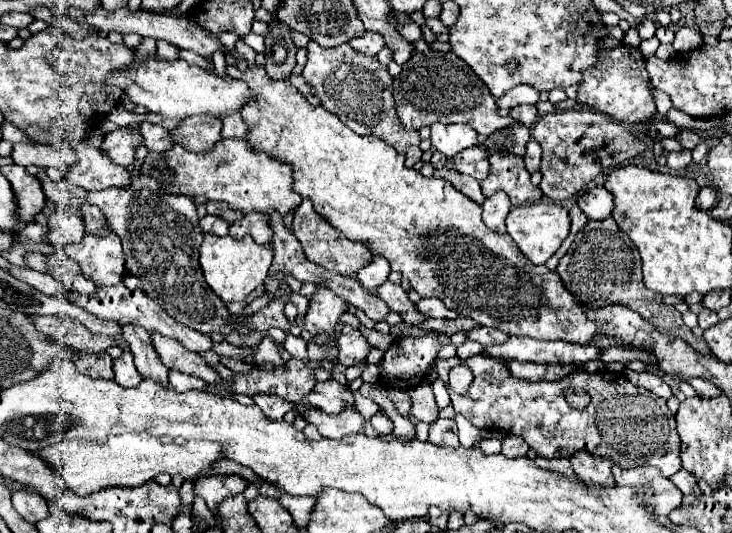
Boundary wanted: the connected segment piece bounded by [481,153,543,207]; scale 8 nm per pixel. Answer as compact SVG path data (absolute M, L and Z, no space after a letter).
M489 155L491 171L481 181L481 191L485 197L493 195L495 191L505 191L509 201L517 207L521 203L533 203L543 197L541 189L535 187L529 179L529 171L523 165L523 157L517 155Z

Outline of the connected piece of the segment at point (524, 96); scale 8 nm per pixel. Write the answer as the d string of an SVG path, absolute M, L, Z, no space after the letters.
M517 85L509 93L505 93L503 97L497 99L497 107L513 109L517 105L529 105L529 103L537 103L537 101L539 101L539 93L531 85Z

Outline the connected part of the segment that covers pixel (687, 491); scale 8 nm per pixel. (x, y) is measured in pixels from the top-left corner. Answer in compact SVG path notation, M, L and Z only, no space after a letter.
M683 469L679 473L675 473L671 477L673 485L683 493L683 495L701 495L701 489L697 487L697 481L693 481L693 477L689 477L689 473L685 473Z

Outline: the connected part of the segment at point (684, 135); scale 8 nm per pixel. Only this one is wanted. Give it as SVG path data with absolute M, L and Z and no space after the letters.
M679 129L675 139L683 145L683 149L689 149L689 151L691 151L691 149L695 149L697 143L699 143L699 133L697 133L697 131L691 131L691 129Z

